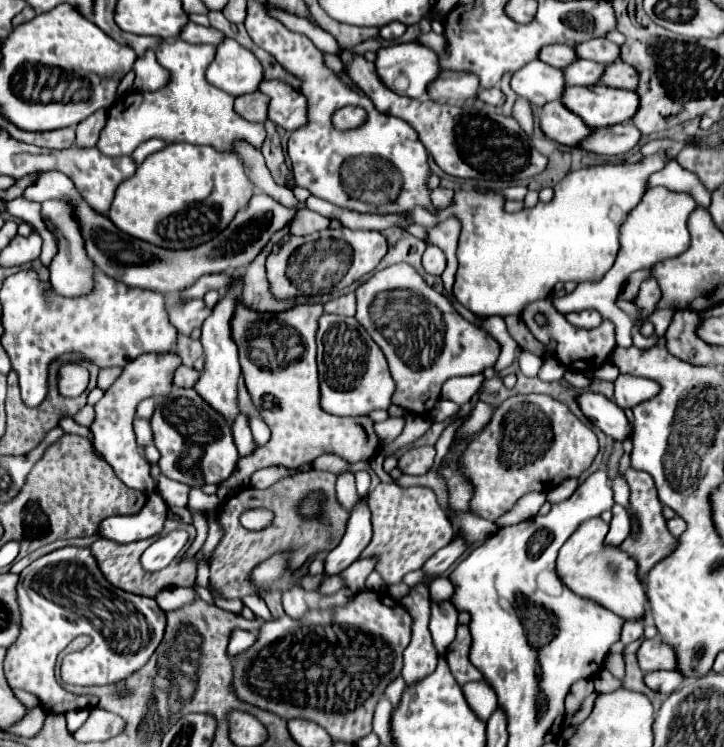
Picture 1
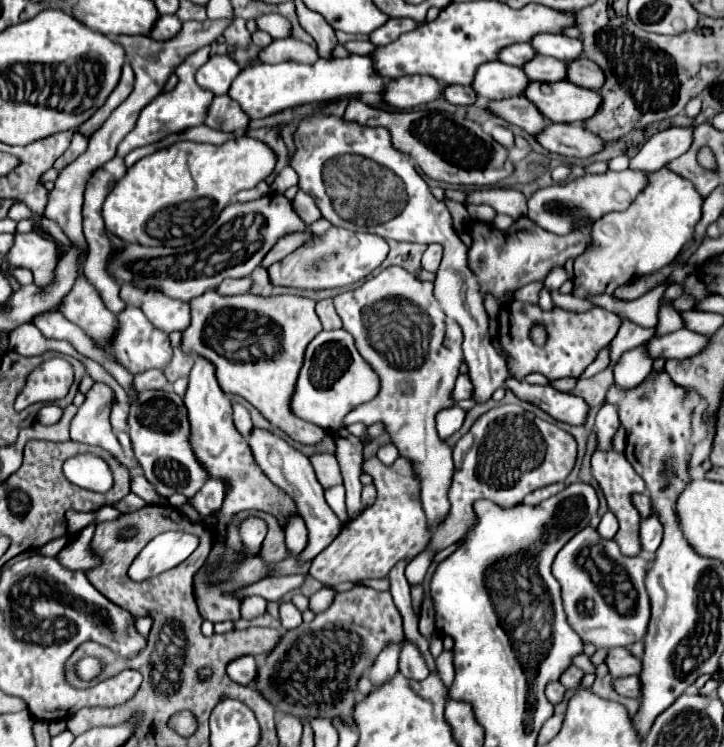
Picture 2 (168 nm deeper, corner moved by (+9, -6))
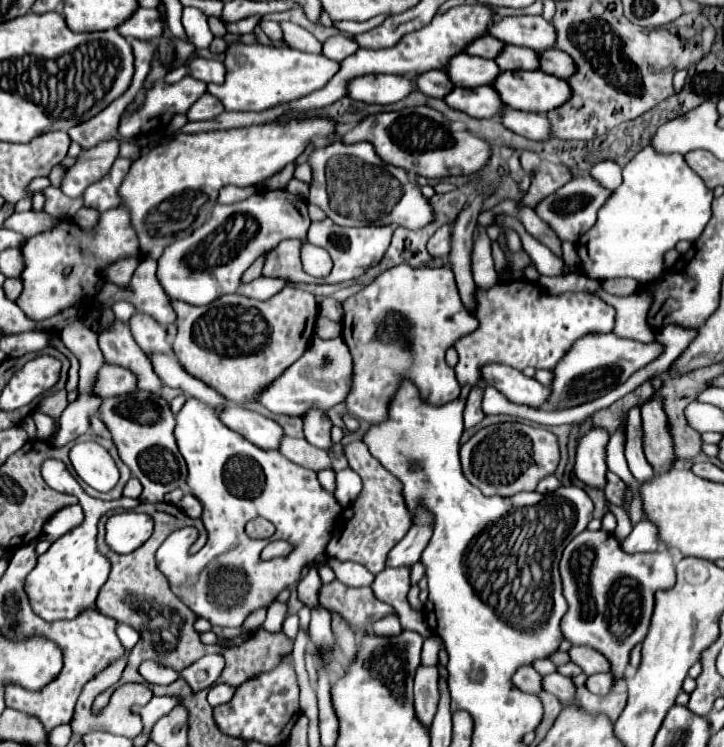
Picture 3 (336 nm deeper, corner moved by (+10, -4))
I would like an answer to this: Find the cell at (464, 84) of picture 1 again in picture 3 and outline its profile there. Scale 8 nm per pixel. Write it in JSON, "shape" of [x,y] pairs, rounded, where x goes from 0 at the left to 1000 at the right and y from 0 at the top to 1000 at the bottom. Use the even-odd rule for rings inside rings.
{"shape":[[[503,99],[492,110],[481,110],[481,129],[508,139],[544,139],[575,120],[572,110],[558,102]]]}

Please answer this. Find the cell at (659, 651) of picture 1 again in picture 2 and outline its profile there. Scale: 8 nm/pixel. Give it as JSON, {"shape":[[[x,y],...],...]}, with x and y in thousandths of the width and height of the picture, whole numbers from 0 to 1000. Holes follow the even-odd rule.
{"shape":[[[844,867],[838,876],[838,892],[847,908],[863,908],[885,900],[885,884],[877,881],[869,867]]]}

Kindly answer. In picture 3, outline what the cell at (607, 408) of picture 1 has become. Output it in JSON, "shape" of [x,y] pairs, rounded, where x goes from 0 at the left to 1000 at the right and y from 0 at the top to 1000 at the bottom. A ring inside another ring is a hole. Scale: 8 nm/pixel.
{"shape":[[[669,487],[663,495],[666,509],[671,514],[682,517],[688,525],[693,525],[704,538],[713,541],[729,541],[738,546],[746,546],[760,527],[757,517],[749,517],[738,506],[727,506],[721,498],[696,490],[696,487]]]}

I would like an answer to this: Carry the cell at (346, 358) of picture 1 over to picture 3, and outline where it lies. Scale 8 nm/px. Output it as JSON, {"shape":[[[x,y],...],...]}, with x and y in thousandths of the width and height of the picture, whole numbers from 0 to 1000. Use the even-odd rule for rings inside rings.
{"shape":[[[434,452],[414,482],[409,482],[398,495],[392,495],[392,501],[378,511],[373,511],[365,522],[359,522],[354,538],[378,554],[417,557],[428,546],[450,552],[453,546],[478,535],[483,522],[483,506],[486,506],[486,477],[475,455]]]}

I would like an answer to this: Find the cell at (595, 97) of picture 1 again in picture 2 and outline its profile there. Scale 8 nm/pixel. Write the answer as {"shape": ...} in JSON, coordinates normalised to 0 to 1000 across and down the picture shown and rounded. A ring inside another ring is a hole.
{"shape":[[[733,110],[725,129],[744,145],[744,150],[767,166],[808,163],[830,145],[830,129],[822,120],[811,120],[786,110],[747,112]]]}

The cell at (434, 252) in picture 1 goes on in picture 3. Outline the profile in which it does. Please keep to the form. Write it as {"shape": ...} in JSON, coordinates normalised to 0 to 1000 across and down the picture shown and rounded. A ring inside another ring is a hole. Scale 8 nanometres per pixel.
{"shape":[[[613,300],[602,308],[602,313],[591,321],[591,337],[599,345],[616,345],[622,337],[622,303]]]}

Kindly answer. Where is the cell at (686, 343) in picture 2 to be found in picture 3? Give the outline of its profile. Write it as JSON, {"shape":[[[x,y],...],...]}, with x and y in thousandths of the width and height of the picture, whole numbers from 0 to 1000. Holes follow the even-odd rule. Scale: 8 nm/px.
{"shape":[[[845,444],[812,447],[807,452],[798,452],[790,461],[790,469],[785,469],[785,474],[779,474],[779,479],[765,490],[760,530],[751,544],[760,549],[779,549],[779,546],[801,544],[807,538],[818,538],[848,522],[851,517],[862,514],[878,495],[898,487],[912,471],[914,463],[909,458],[887,461],[878,455],[856,452]]]}

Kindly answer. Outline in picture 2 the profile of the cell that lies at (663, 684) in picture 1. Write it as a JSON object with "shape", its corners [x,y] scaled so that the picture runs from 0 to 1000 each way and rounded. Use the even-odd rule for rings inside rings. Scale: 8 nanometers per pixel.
{"shape":[[[866,905],[866,908],[852,908],[847,913],[849,924],[858,932],[869,932],[869,934],[885,934],[885,910],[883,905]]]}

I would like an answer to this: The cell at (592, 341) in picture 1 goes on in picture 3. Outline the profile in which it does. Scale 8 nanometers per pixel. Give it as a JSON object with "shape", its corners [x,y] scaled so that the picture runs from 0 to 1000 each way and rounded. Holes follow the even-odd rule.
{"shape":[[[715,372],[691,375],[677,386],[657,386],[655,426],[663,428],[663,436],[627,463],[633,469],[633,487],[627,493],[633,511],[652,517],[663,506],[663,490],[677,485],[691,485],[718,498],[727,490],[765,495],[796,452],[815,444],[845,444],[851,415],[812,391],[754,394],[754,386],[743,378]]]}

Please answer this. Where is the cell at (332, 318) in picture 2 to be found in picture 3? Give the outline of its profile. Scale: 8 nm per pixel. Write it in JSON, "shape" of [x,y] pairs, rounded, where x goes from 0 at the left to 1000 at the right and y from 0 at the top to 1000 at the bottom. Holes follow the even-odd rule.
{"shape":[[[439,426],[436,450],[442,450],[442,452],[467,452],[470,447],[472,447],[472,434],[459,431],[453,426]]]}

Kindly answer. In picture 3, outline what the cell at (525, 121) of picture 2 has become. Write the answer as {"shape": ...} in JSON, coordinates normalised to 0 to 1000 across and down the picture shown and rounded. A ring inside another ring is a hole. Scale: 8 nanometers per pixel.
{"shape":[[[657,115],[657,118],[624,118],[624,126],[613,129],[613,137],[635,150],[644,150],[655,158],[680,158],[693,150],[693,137],[680,120],[680,115]]]}

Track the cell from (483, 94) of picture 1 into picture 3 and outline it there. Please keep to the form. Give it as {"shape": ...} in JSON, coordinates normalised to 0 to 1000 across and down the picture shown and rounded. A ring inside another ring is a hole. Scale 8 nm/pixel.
{"shape":[[[594,94],[586,99],[575,99],[572,110],[583,126],[597,131],[613,131],[627,118],[619,102],[613,99],[613,94]]]}

